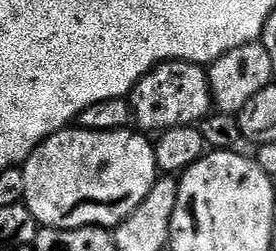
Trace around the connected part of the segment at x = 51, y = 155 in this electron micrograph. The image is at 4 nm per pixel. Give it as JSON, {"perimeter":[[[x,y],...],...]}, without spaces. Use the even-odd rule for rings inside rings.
{"perimeter":[[[79,128],[57,130],[50,138],[46,138],[26,159],[22,166],[24,172],[24,205],[32,212],[39,227],[52,228],[84,228],[85,226],[118,226],[140,204],[144,204],[144,196],[152,192],[152,184],[156,184],[160,171],[156,164],[154,142],[145,133],[134,128],[112,131],[88,131]]]}

